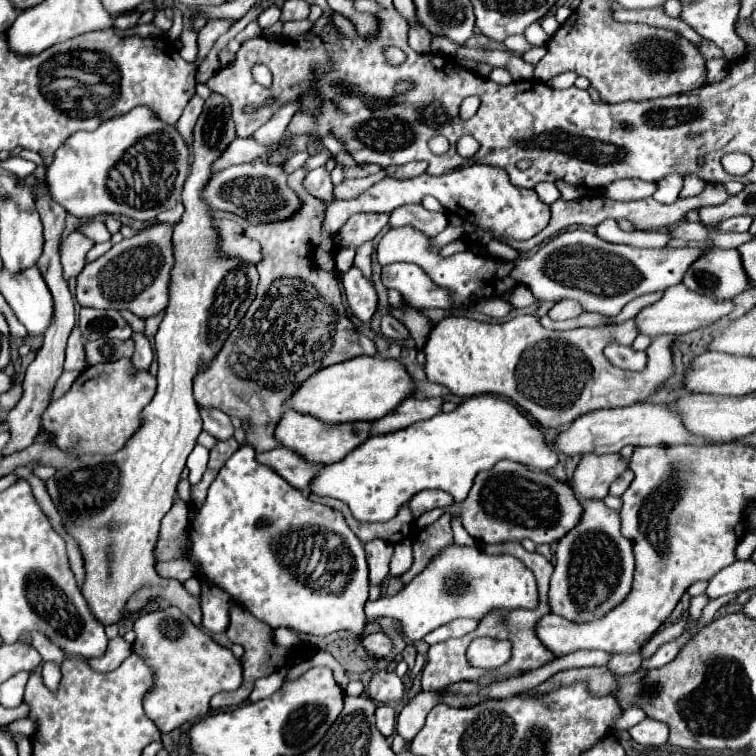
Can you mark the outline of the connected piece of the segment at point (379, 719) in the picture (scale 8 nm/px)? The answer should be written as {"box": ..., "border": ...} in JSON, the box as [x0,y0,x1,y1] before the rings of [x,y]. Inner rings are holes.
{"box":[375,704,395,738],"border":[[[385,704],[377,706],[377,710],[375,710],[375,726],[385,738],[391,736],[391,732],[395,730],[395,712],[393,712],[391,706],[385,706]]]}

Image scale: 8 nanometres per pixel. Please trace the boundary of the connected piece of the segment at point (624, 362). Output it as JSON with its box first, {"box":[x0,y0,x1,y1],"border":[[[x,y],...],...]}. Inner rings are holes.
{"box":[603,344,647,370],"border":[[[609,344],[603,354],[607,356],[607,360],[621,368],[621,370],[643,370],[647,366],[647,354],[645,352],[637,352],[631,346],[621,346],[621,344]]]}

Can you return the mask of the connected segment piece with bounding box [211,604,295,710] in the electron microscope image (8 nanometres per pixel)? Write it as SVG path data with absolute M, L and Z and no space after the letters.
M231 606L229 608L229 628L227 628L227 636L229 640L241 644L245 648L245 654L241 658L243 662L243 684L235 690L235 692L221 692L221 694L215 694L211 698L211 708L217 710L217 708L227 708L227 706L237 706L237 704L243 704L249 696L249 692L253 690L253 684L255 680L263 678L263 676L269 676L271 672L275 672L277 668L281 668L281 664L285 662L285 656L293 658L295 656L295 648L293 650L283 650L279 646L275 646L271 640L269 640L269 634L271 634L271 628L259 620L255 620L255 616L251 616L247 610L243 610L243 606Z

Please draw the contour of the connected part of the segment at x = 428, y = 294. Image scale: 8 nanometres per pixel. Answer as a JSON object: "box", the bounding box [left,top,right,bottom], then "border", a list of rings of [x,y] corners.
{"box":[381,262,453,308],"border":[[[397,262],[383,266],[381,282],[385,288],[395,288],[401,292],[401,296],[419,308],[453,308],[451,294],[431,282],[431,278],[411,262]]]}

